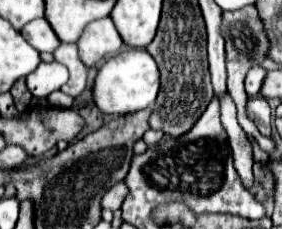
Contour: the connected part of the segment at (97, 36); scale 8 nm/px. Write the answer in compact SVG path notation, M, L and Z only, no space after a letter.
M107 16L101 20L89 22L89 26L85 26L77 46L79 46L81 62L85 66L93 66L101 58L119 52L123 48L123 40L121 40L113 20Z

